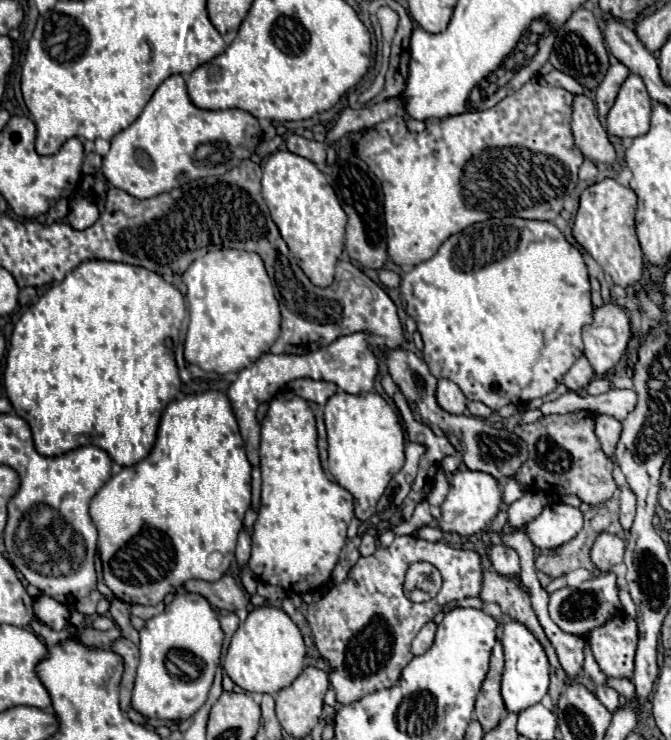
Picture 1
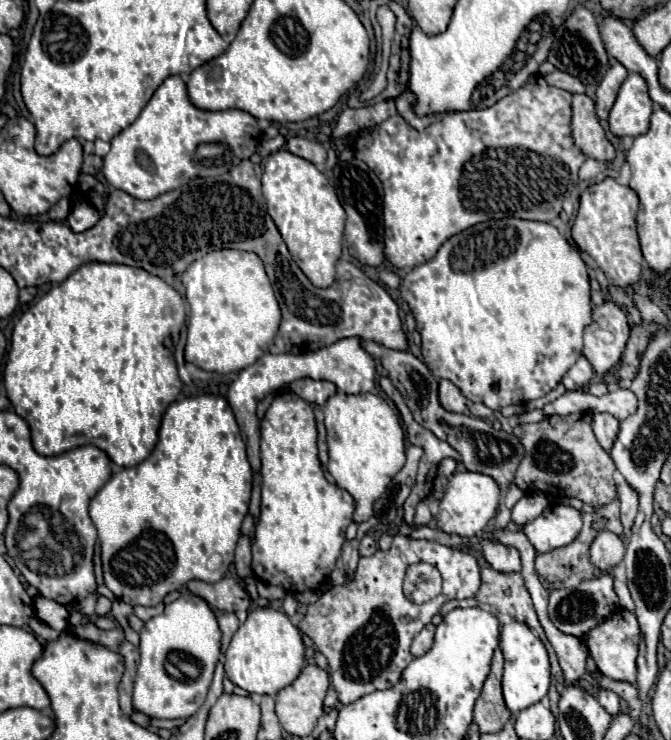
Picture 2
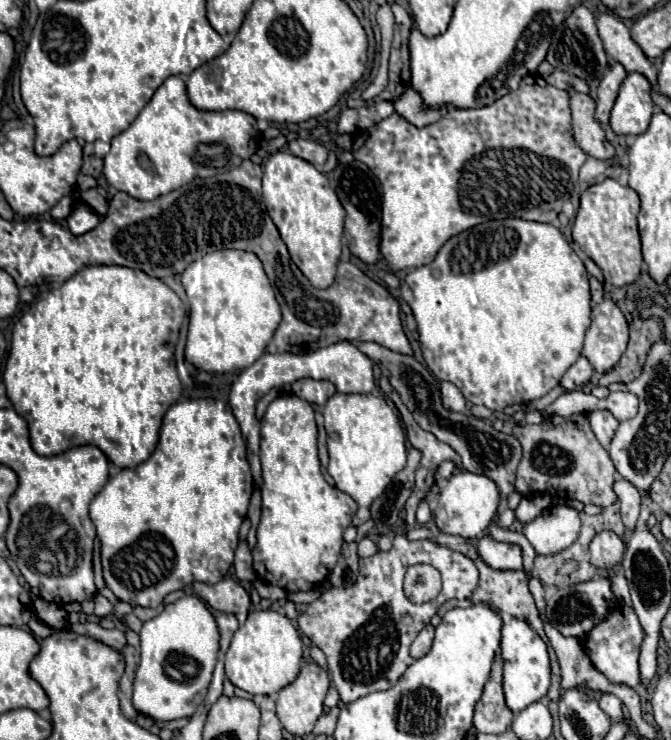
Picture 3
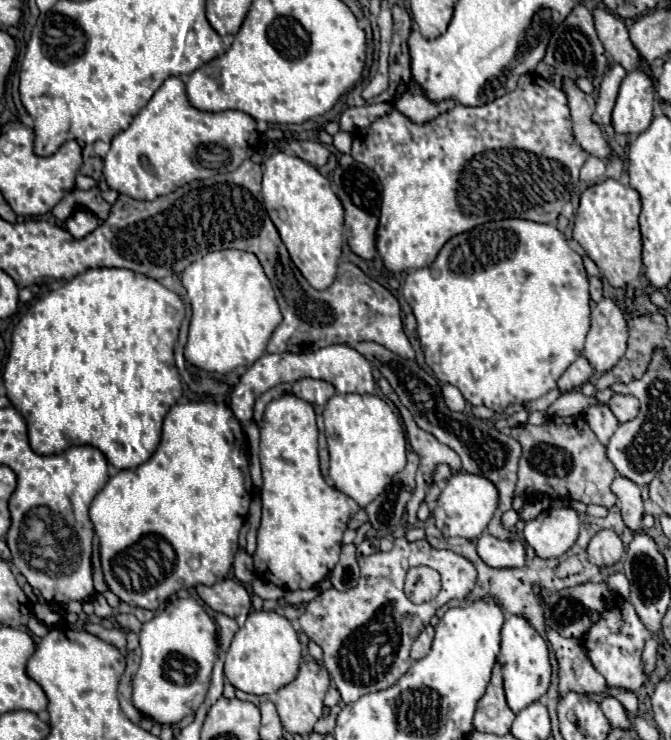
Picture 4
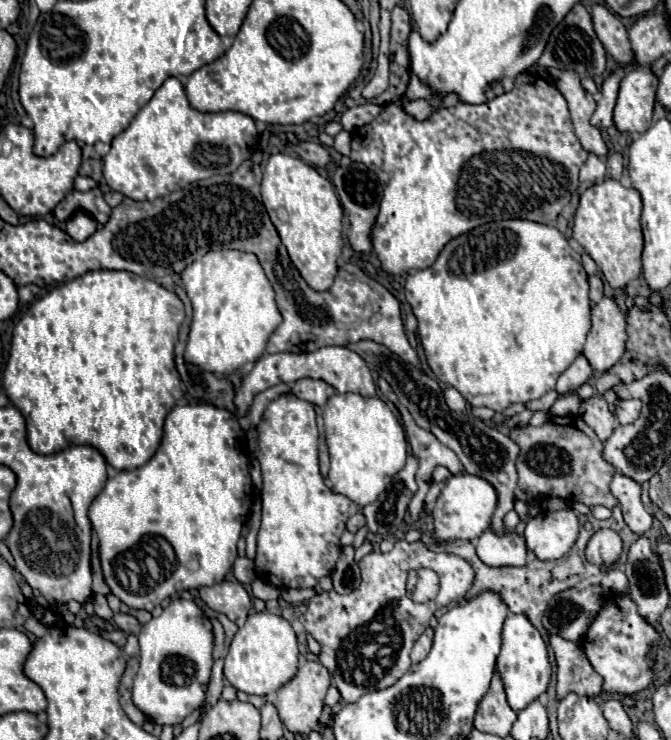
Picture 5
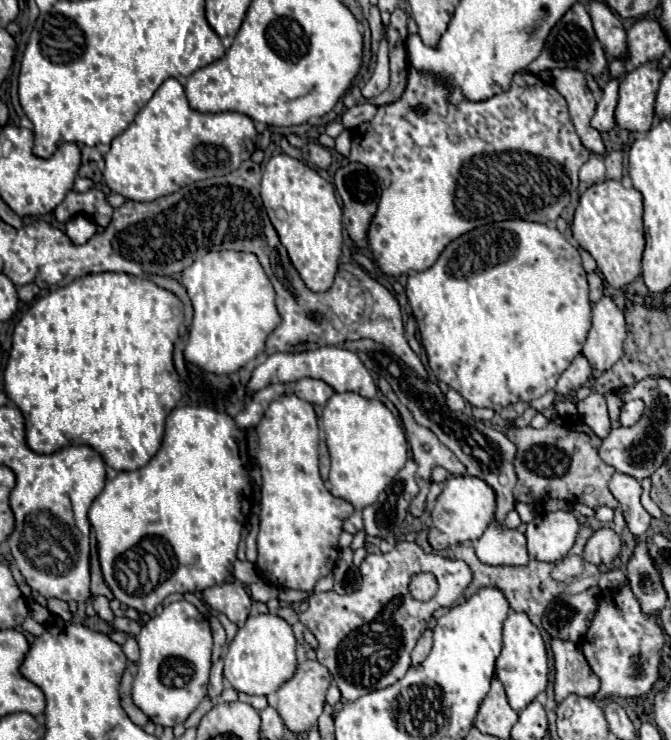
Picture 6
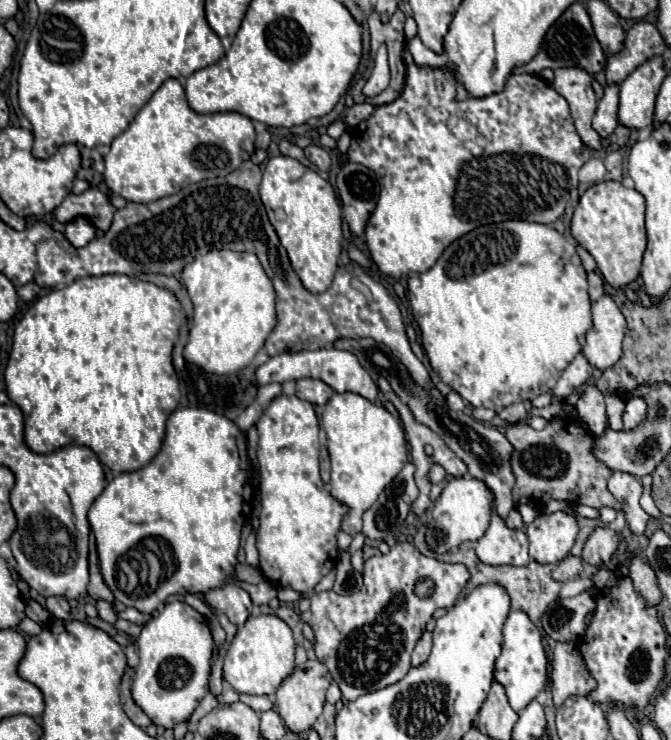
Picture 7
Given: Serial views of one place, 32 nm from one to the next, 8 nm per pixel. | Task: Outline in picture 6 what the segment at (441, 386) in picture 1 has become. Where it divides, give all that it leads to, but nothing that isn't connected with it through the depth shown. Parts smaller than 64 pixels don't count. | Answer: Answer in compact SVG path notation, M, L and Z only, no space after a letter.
M452 388L446 392L446 404L448 404L448 408L452 408L452 410L464 410L464 406L466 406L464 398L462 398L456 390L452 390Z

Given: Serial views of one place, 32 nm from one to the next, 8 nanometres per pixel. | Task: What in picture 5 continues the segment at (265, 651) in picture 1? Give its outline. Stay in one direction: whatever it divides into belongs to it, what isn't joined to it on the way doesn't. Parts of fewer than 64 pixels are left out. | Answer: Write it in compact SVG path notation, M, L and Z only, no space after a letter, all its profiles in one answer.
M256 612L236 632L224 658L224 676L236 690L266 696L292 680L298 670L298 654L298 640L288 620L270 612Z

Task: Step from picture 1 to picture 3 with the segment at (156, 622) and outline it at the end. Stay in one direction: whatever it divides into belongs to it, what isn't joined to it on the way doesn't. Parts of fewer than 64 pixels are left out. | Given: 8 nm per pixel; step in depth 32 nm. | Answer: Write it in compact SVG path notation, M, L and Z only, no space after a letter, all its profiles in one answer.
M184 596L164 608L162 614L156 618L144 622L140 630L140 666L136 670L134 678L134 708L154 720L178 720L178 718L190 718L196 710L196 706L202 702L202 696L206 694L212 672L218 660L218 650L220 650L220 632L218 624L198 596Z

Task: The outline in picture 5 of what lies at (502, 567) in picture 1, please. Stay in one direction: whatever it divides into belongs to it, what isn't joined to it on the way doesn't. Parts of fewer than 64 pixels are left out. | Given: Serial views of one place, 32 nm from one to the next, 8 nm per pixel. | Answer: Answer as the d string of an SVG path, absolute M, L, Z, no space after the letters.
M486 530L476 540L476 552L488 566L524 566L526 564L526 540L516 532L496 536Z

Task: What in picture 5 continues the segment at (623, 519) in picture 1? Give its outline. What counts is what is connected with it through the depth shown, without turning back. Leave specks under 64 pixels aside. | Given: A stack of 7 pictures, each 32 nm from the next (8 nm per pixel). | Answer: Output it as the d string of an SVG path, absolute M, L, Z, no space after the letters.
M614 474L610 490L620 502L620 508L622 508L622 514L624 514L624 522L628 524L628 528L634 534L638 534L638 536L642 536L646 530L650 530L652 516L646 512L642 500L640 500L640 484L634 482L628 476Z

